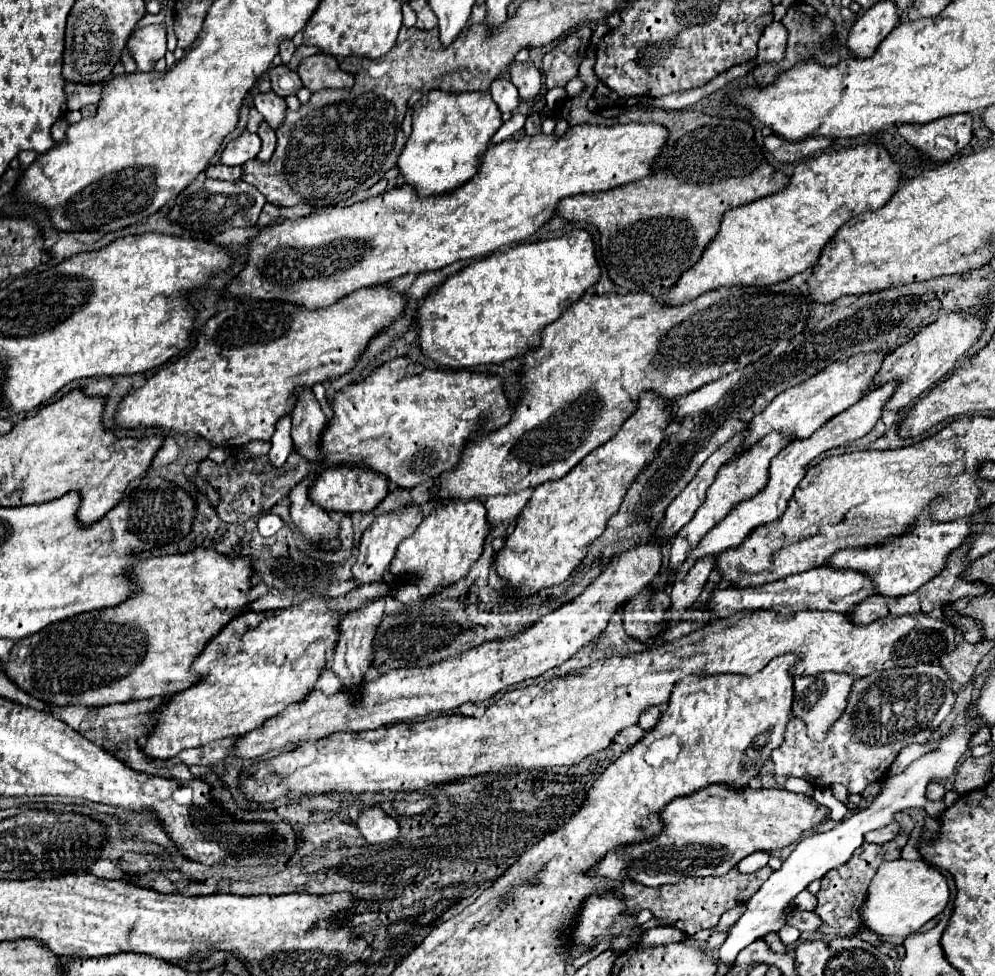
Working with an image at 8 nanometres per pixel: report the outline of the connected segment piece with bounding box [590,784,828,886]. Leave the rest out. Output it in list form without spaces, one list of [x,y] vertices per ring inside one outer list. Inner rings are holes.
[[[714,784],[710,788],[704,788],[702,792],[696,792],[686,798],[672,800],[662,810],[664,830],[658,838],[632,844],[630,848],[618,848],[614,852],[608,852],[604,860],[598,862],[590,870],[590,874],[596,876],[608,876],[608,878],[632,878],[636,882],[642,882],[644,886],[662,886],[670,882],[678,882],[684,878],[698,878],[698,876],[724,876],[732,866],[736,866],[742,858],[746,858],[752,852],[772,852],[782,850],[794,842],[800,840],[800,836],[806,830],[812,830],[822,820],[828,818],[828,808],[820,806],[814,798],[804,794],[792,794],[788,790],[776,788],[776,790],[754,790],[744,788],[742,792],[734,792],[732,788],[724,788],[722,784]]]

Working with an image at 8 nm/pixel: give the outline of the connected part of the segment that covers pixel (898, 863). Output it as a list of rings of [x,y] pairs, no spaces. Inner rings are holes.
[[[892,860],[880,864],[868,888],[866,904],[862,906],[862,920],[880,936],[900,936],[918,932],[928,920],[938,916],[950,898],[946,878],[924,860]]]

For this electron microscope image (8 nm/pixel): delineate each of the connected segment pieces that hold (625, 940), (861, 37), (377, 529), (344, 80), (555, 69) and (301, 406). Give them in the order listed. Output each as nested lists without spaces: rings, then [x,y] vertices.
[[[610,892],[606,896],[590,896],[590,900],[586,900],[582,914],[578,916],[578,926],[572,932],[572,940],[578,946],[594,946],[596,940],[602,942],[606,938],[612,938],[616,932],[620,934],[620,938],[614,938],[612,948],[624,952],[626,948],[632,946],[630,942],[630,932],[636,928],[634,918],[624,914],[626,904],[622,900],[622,896]]]
[[[878,2],[862,18],[858,18],[846,40],[848,54],[852,58],[870,58],[878,44],[892,32],[892,28],[900,22],[898,10],[890,2]]]
[[[406,504],[398,510],[384,512],[380,516],[376,516],[372,520],[372,524],[368,526],[368,530],[362,534],[362,540],[360,540],[360,546],[358,546],[358,558],[356,558],[356,564],[352,566],[354,580],[358,584],[384,580],[384,570],[390,566],[398,544],[414,532],[414,528],[422,522],[422,518],[424,518],[424,514],[422,514],[422,508],[418,504]]]
[[[316,54],[298,66],[298,74],[304,82],[304,88],[310,92],[320,92],[326,88],[352,88],[354,86],[354,76],[340,70],[338,60],[334,56],[326,54]]]
[[[574,30],[570,32],[560,46],[556,46],[552,52],[548,52],[542,60],[546,88],[554,86],[566,86],[572,78],[578,76],[578,66],[584,60],[584,50],[588,46],[592,30]]]
[[[306,388],[300,390],[298,402],[290,416],[292,416],[292,440],[296,452],[308,462],[322,460],[322,452],[318,450],[318,446],[320,446],[320,436],[328,426],[328,418],[324,416],[312,390]]]

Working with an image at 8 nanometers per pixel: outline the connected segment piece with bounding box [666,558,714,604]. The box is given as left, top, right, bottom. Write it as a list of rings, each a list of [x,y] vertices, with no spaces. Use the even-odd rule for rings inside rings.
[[[702,558],[694,564],[694,568],[688,572],[684,580],[668,584],[666,590],[668,596],[672,596],[672,604],[694,604],[708,580],[712,566],[714,566],[714,558]]]

